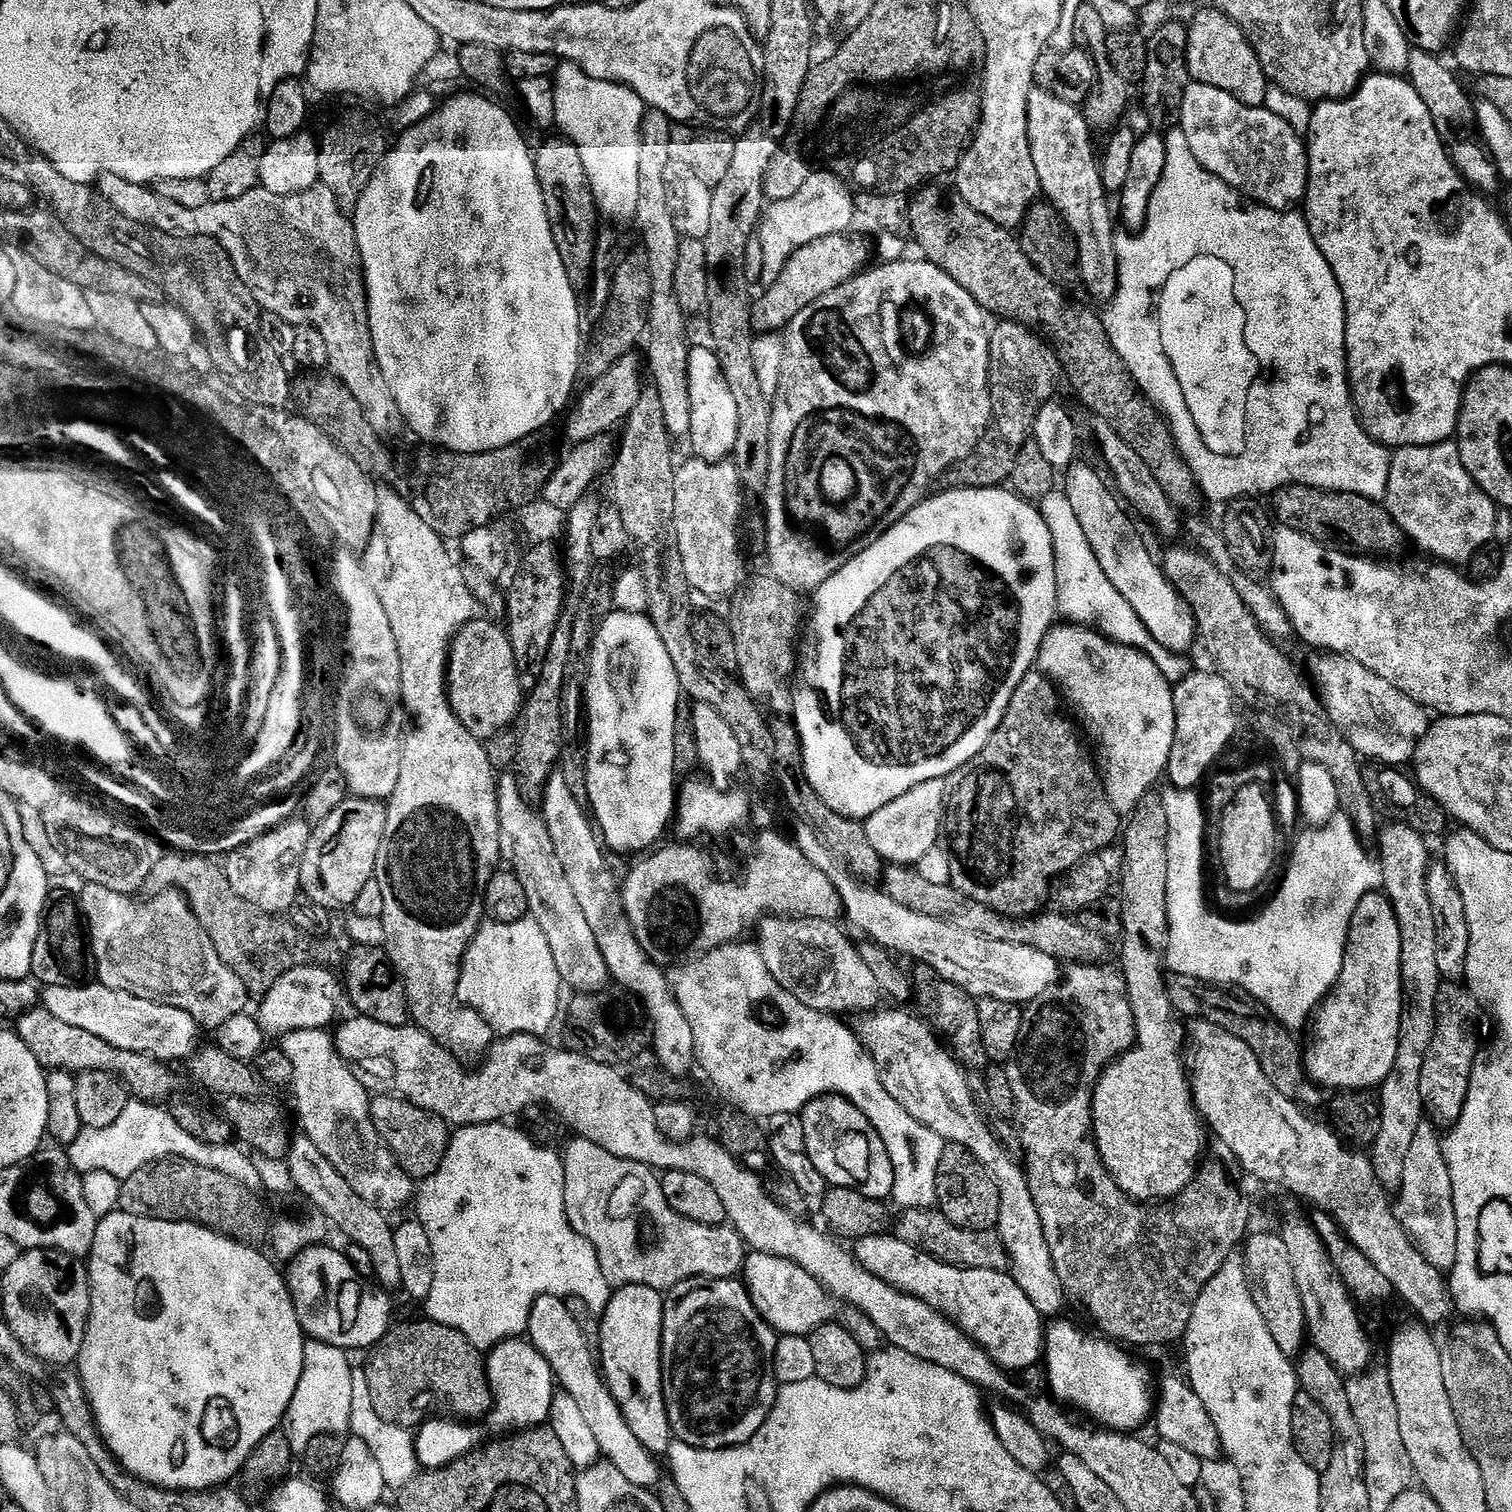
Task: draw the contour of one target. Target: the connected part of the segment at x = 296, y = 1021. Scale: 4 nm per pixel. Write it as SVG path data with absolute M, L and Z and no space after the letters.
M309 966L307 968L295 968L286 974L282 974L282 978L278 978L278 982L274 982L274 986L270 986L270 990L263 993L260 1004L260 1012L258 1011L258 1019L260 1027L265 1033L285 1034L292 1031L327 1029L328 1023L336 1016L336 1007L340 1004L340 996L342 1000L342 980L339 975L336 976L331 967L328 966Z

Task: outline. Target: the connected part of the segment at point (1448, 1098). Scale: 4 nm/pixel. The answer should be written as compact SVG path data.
M1456 982L1441 983L1436 1003L1436 1029L1430 1050L1426 1050L1426 1062L1422 1062L1420 1087L1427 1119L1437 1129L1451 1128L1466 1106L1472 1068L1476 1065L1476 1057L1482 1048L1480 1036L1476 1033L1476 1019L1479 1016L1482 1016L1480 1004L1467 987Z

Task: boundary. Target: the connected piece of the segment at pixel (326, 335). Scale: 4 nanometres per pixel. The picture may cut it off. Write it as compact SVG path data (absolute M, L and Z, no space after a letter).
M109 172L99 177L98 191L110 206L114 206L114 210L134 222L145 224L147 228L157 228L171 236L209 236L218 241L231 258L234 270L238 270L238 278L246 282L263 311L278 314L278 318L286 318L286 322L307 326L322 334L331 375L342 381L350 394L354 394L358 406L362 406L362 414L366 414L377 434L391 438L405 431L402 410L398 410L398 402L394 402L394 393L374 354L368 317L368 287L364 285L364 263L360 257L356 225L345 216L334 193L325 184L317 182L310 190L293 196L270 194L270 190L258 186L250 190L250 194L242 194L242 198L218 200L198 206L198 210L186 210L186 206L177 206L162 198L155 187L126 182L126 178Z

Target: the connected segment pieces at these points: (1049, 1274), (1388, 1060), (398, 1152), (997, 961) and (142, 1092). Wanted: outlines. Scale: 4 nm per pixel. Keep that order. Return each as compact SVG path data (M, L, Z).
M896 1010L900 1012L880 1012L875 1011L873 1014L865 1015L857 1024L854 1024L854 1031L860 1037L860 1043L864 1045L865 1052L872 1055L872 1060L876 1064L876 1069L880 1075L882 1086L910 1118L922 1122L934 1134L938 1134L947 1143L966 1146L974 1158L992 1176L993 1182L998 1186L1000 1195L1000 1205L998 1206L998 1222L995 1231L1000 1233L1002 1246L1006 1246L1008 1258L1010 1261L1010 1275L1018 1286L1022 1286L1022 1294L1034 1302L1034 1310L1040 1312L1041 1317L1056 1318L1061 1315L1066 1301L1066 1293L1058 1274L1054 1270L1054 1258L1050 1258L1050 1246L1046 1242L1046 1234L1042 1230L1042 1218L1038 1218L1038 1206L1034 1206L1034 1198L1030 1194L1028 1178L1023 1167L1020 1168L1015 1159L1012 1159L997 1138L993 1129L987 1124L984 1125L979 1114L976 1113L976 1106L972 1102L972 1092L968 1089L968 1082L964 1078L961 1065L947 1051L940 1049L941 1041L937 1033L919 1015L911 1016L906 1010Z
M1383 891L1366 894L1351 909L1350 914L1350 930L1346 934L1342 970L1331 992L1315 1013L1314 1023L1310 1028L1312 1045L1309 1048L1307 1045L1304 1052L1304 1069L1308 1072L1309 1080L1325 1089L1376 1090L1394 1068L1394 1058L1398 1058L1400 1019L1404 1009L1402 938L1398 930L1398 918Z
M395 1094L373 1095L371 1111L380 1139L406 1175L411 1176L413 1181L423 1182L436 1173L438 1166L442 1166L450 1139L449 1125L442 1118L431 1116L425 1108L420 1108L409 1100L402 1100Z
M801 826L796 830L794 843L836 887L846 920L848 916L849 922L858 931L865 932L864 936L873 944L880 945L897 957L909 956L910 959L917 960L920 966L954 982L973 998L1001 999L1002 1002L1025 1006L1055 981L1058 961L1050 958L1050 954L1042 954L1030 946L1018 946L970 934L970 930L958 930L958 926L938 922L938 918L914 914L914 910L906 910L906 906L894 902L894 898L887 896L879 887L853 876L818 842L814 831Z
M37 1006L24 1012L15 1021L14 1031L17 1036L30 1046L30 1054L38 1058L38 1062L46 1070L59 1070L79 1074L82 1072L113 1072L128 1085L129 1093L135 1099L145 1102L155 1101L155 1096L167 1097L173 1091L168 1081L168 1072L163 1063L152 1056L143 1056L137 1052L118 1050L110 1046L110 1042L102 1042L102 1038L81 1030L79 1026L70 1026L66 1022L58 1022L50 1010Z

